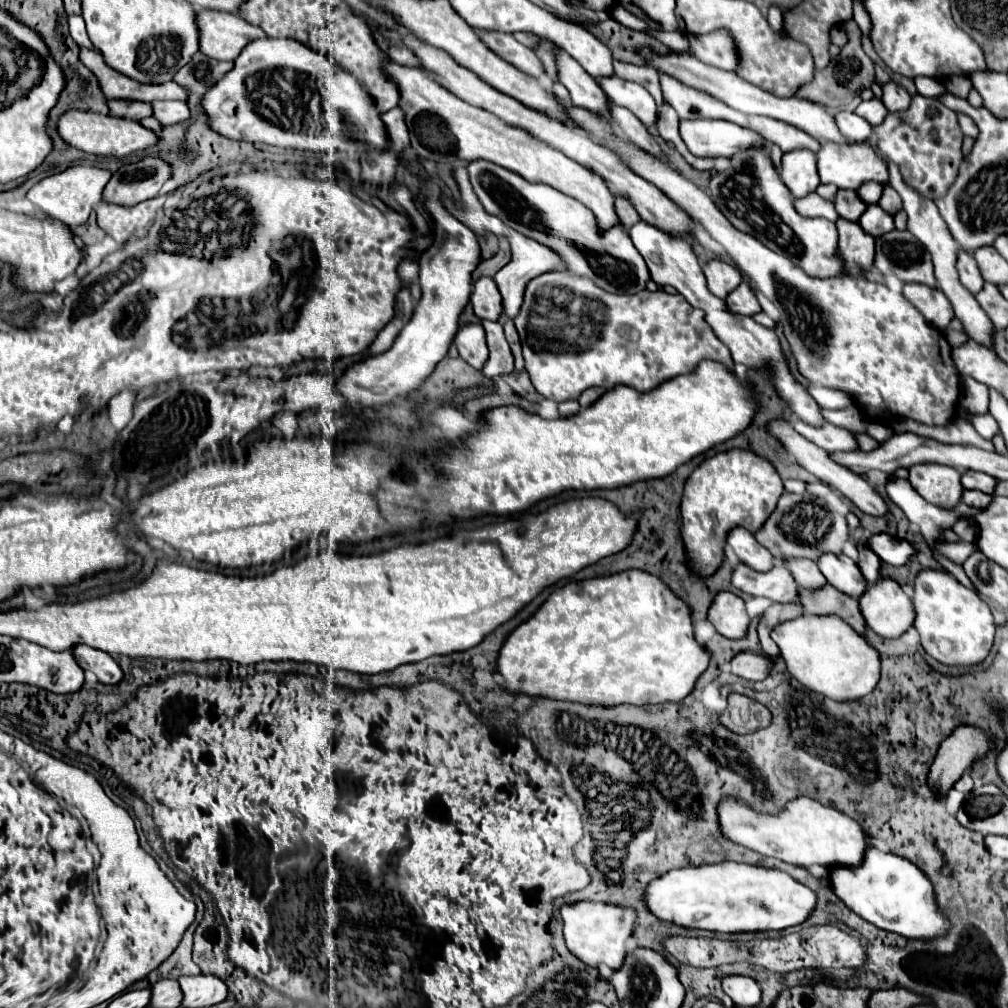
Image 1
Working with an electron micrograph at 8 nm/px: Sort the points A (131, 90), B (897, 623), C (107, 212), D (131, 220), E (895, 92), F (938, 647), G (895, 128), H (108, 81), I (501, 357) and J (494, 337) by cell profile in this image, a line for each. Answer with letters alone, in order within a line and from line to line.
A H
B
C D
E
F
G
I J

